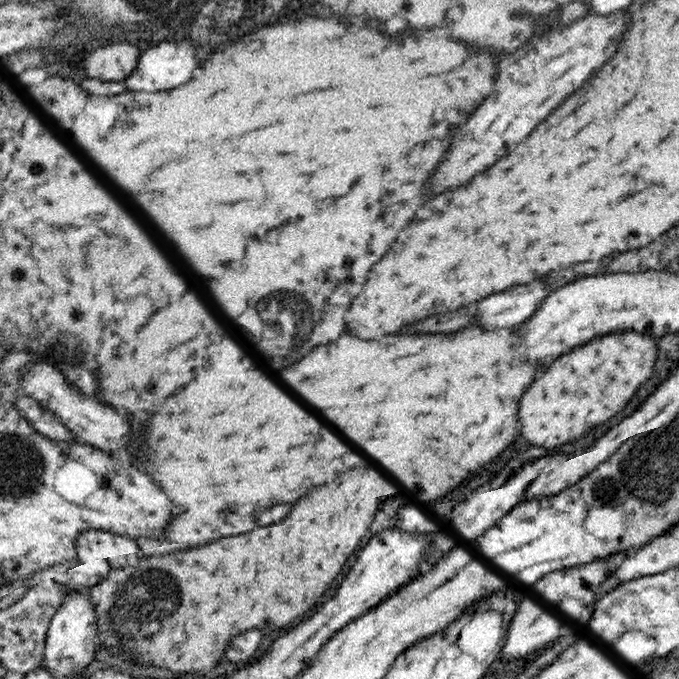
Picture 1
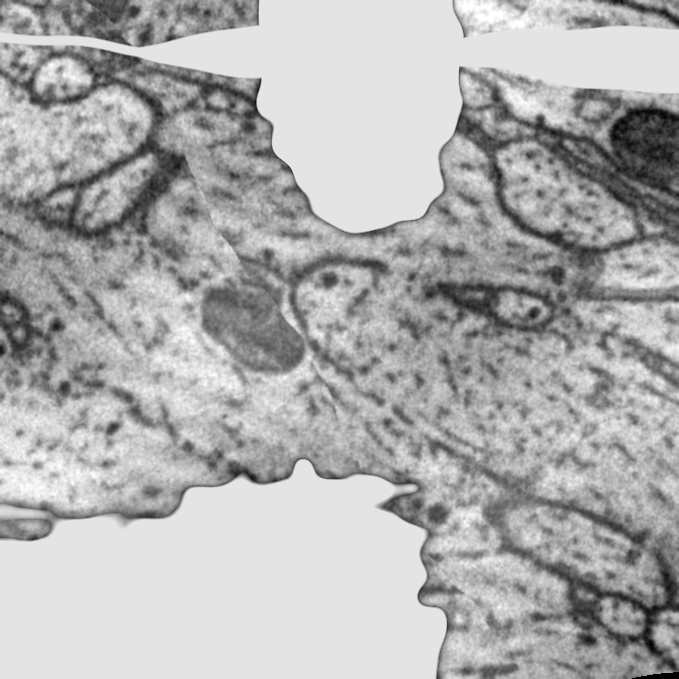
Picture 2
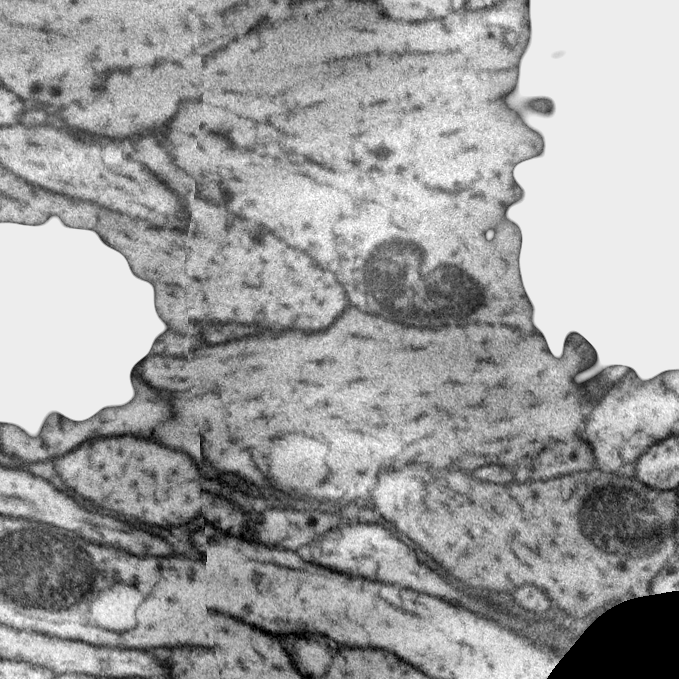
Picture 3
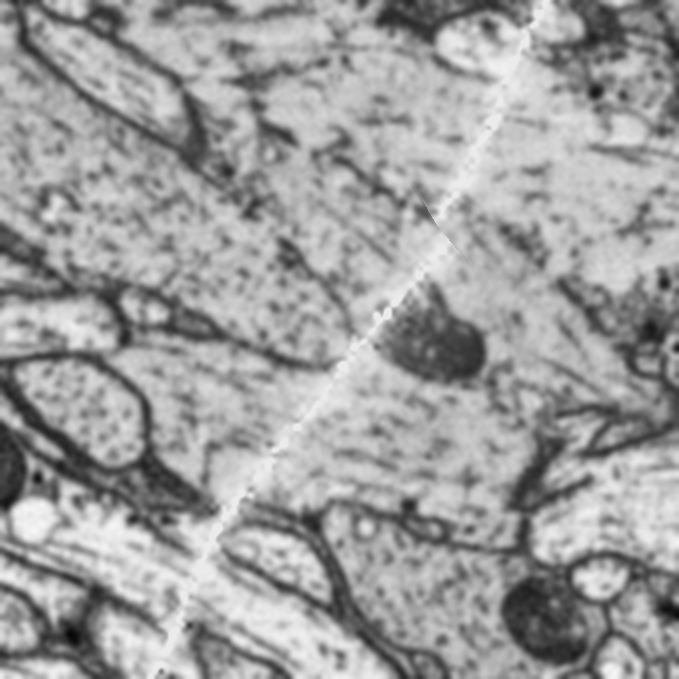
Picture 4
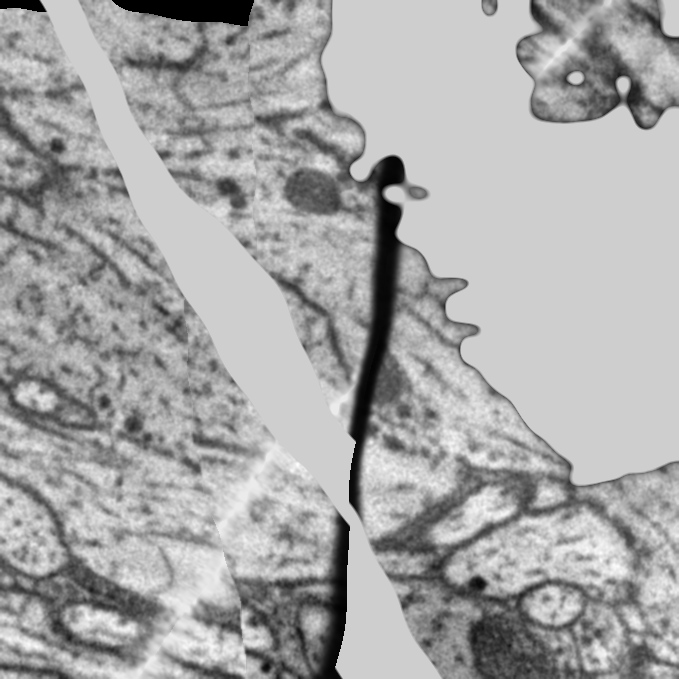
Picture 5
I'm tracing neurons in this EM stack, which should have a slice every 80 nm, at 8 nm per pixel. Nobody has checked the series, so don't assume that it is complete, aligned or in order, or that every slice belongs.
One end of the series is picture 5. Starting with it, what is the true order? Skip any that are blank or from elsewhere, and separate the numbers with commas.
5, 2, 4, 3, 1

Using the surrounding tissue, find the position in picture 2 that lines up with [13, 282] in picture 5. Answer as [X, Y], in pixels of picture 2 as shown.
[571, 420]

